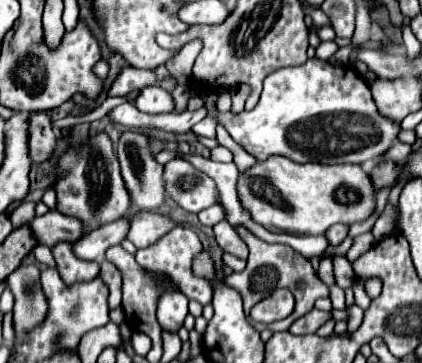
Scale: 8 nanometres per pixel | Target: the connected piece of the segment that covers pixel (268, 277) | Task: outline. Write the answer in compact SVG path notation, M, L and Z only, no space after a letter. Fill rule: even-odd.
M237 227L237 231L239 231L239 235L243 237L243 241L245 241L247 247L249 247L247 267L245 267L245 271L241 271L241 273L233 273L233 275L225 277L223 283L229 285L231 289L235 289L235 291L243 297L243 305L245 305L247 319L249 319L249 323L251 323L257 331L263 331L263 329L287 331L289 325L291 325L297 317L301 317L301 315L305 315L307 311L313 309L313 303L315 303L319 297L327 297L329 289L327 289L327 285L315 275L315 269L311 267L309 259L305 259L301 253L295 253L295 249L289 249L289 245L271 245L271 243L265 243L265 241L257 239L253 233L241 229L241 227ZM277 287L289 289L289 291L293 293L293 297L295 297L295 309L293 309L293 313L291 313L289 317L285 317L285 319L281 319L281 321L275 321L275 323L269 323L269 325L253 321L253 319L249 317L249 311L251 311L251 307L253 307L255 303L261 301L261 291L263 291L263 295L267 295L267 293L275 291Z

